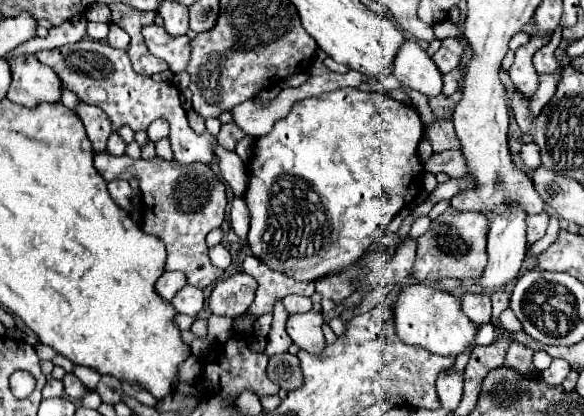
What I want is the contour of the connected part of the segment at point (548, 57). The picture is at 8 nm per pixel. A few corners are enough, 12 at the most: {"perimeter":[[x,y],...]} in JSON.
{"perimeter":[[558,25],[551,41],[535,53],[533,65],[539,75],[557,73],[553,51],[562,40]]}

